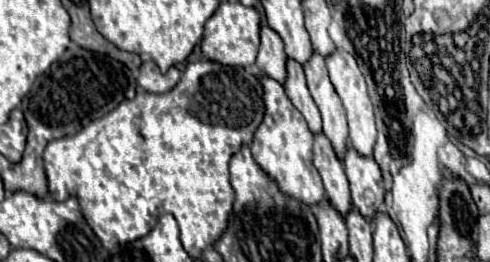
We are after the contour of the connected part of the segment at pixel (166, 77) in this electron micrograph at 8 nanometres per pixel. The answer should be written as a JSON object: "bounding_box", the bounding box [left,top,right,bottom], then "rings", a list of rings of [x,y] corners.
{"bounding_box":[138,60,180,94],"rings":[[[146,60],[146,62],[140,66],[138,84],[140,84],[146,92],[154,92],[154,94],[170,92],[170,90],[178,84],[178,80],[180,80],[180,72],[178,72],[176,68],[170,68],[166,74],[162,74],[154,60]]]}

